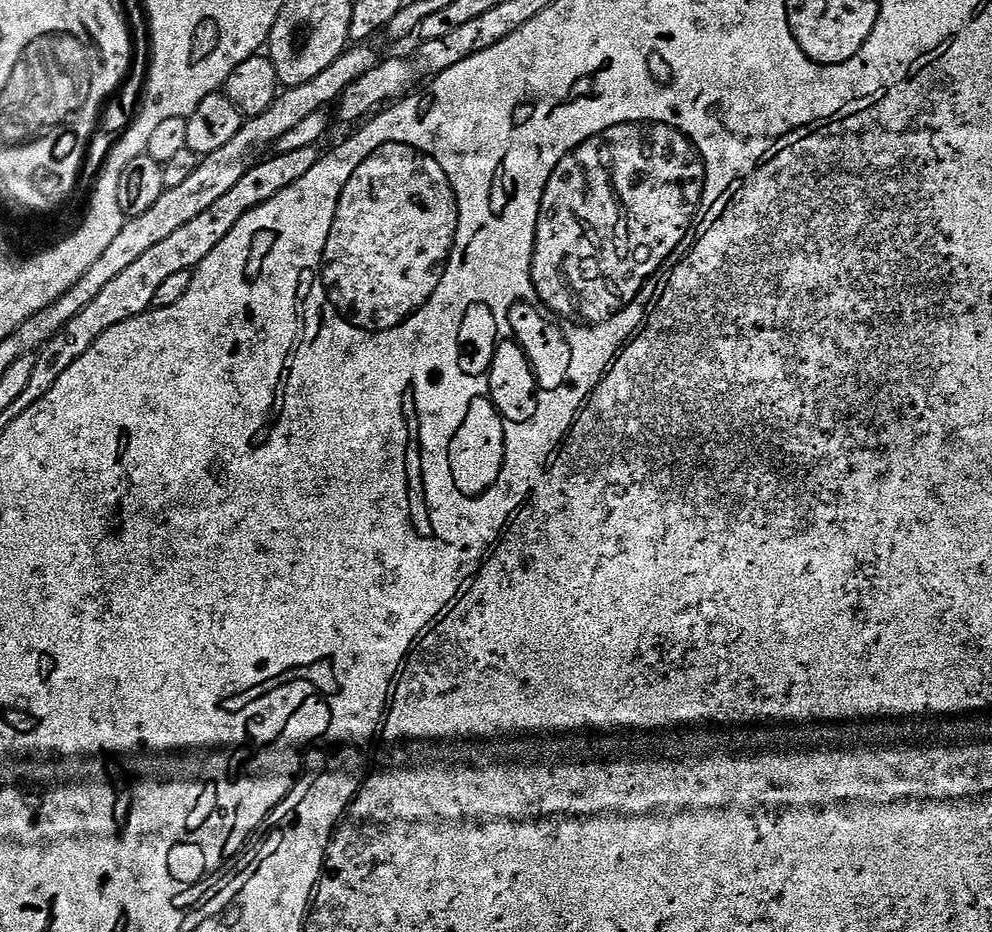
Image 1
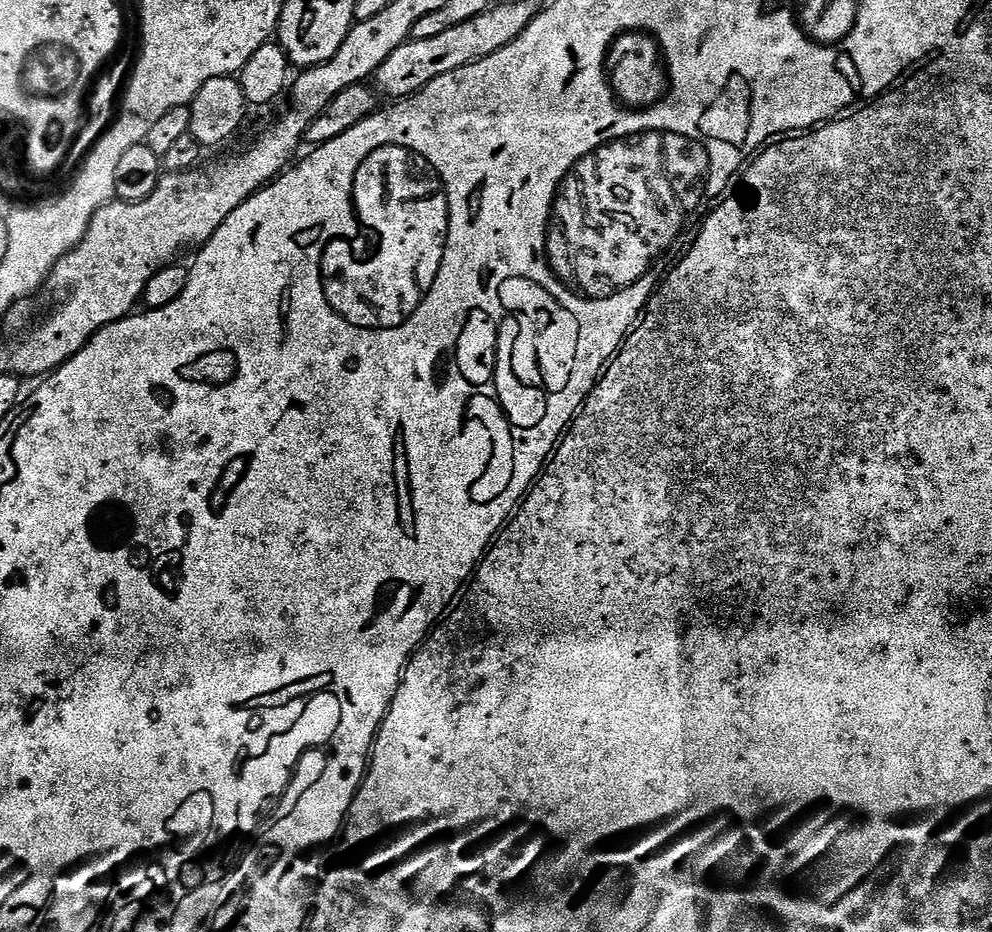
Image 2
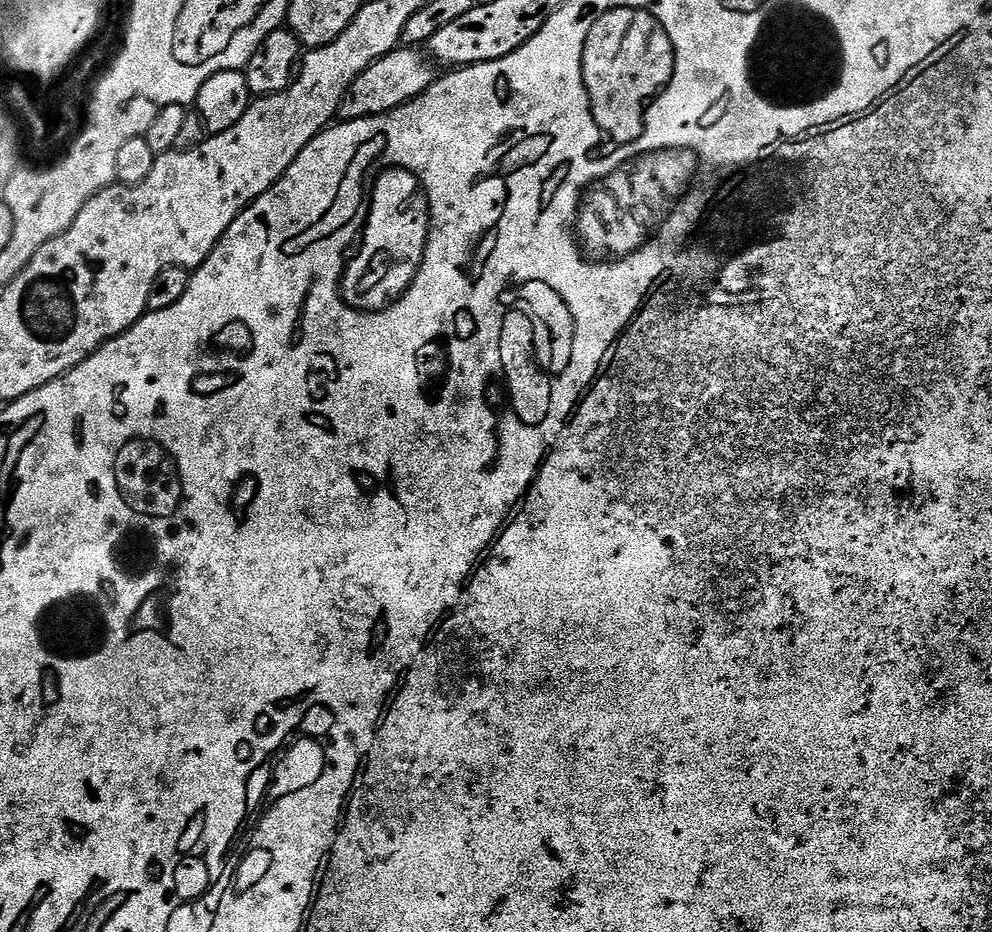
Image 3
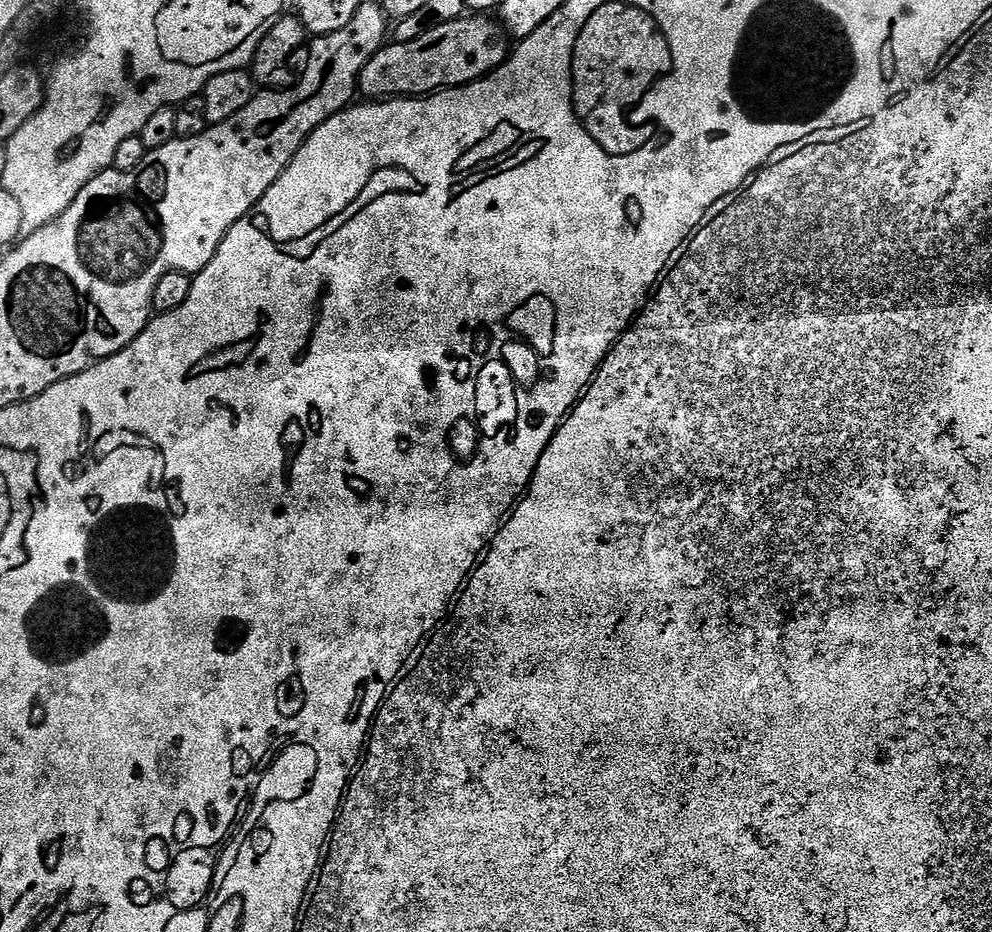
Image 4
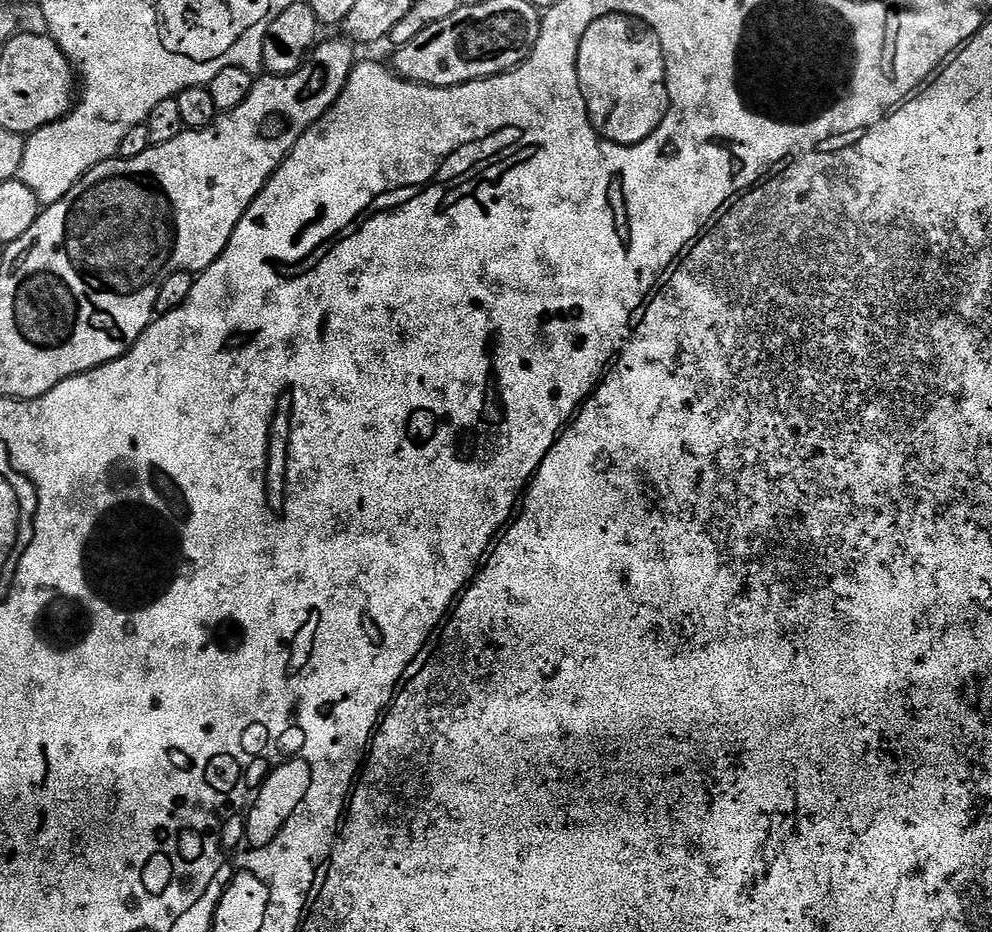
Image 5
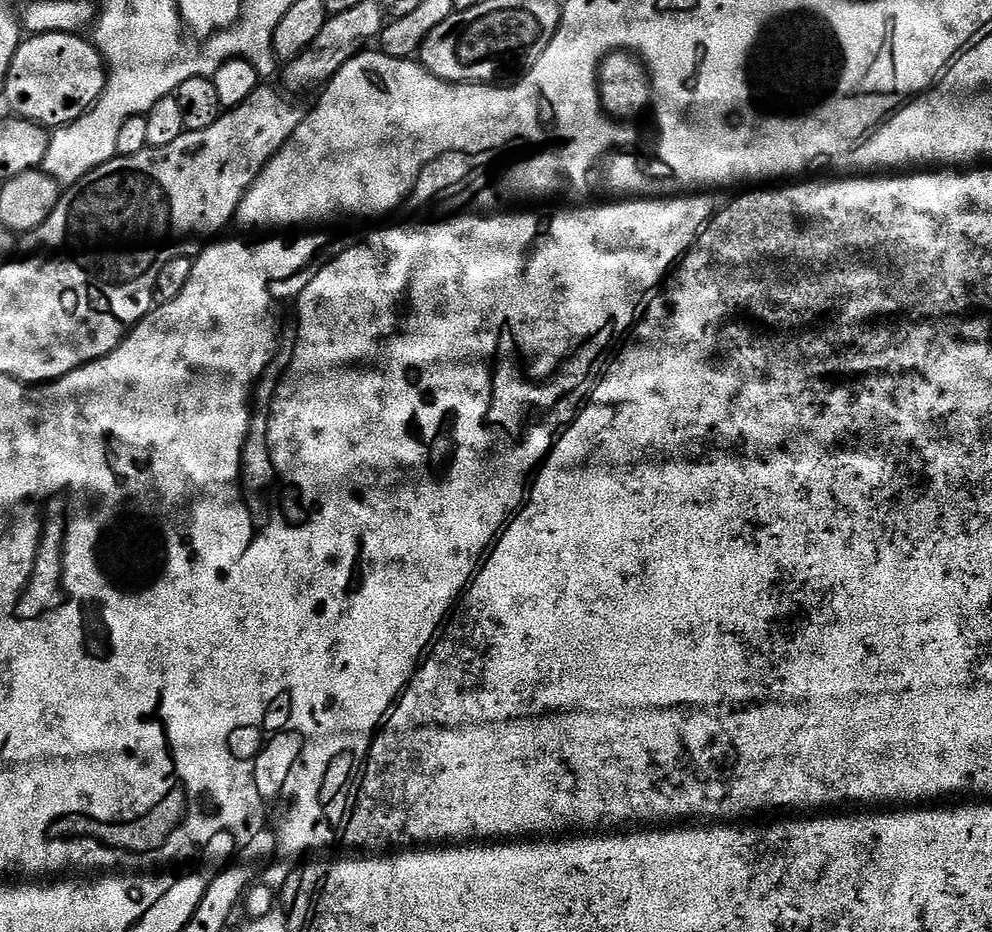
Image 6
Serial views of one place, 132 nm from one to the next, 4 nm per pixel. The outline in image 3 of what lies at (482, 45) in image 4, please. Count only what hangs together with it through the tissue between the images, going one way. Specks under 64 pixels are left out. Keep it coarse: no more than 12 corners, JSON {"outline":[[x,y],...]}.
{"outline":[[397,46],[350,86],[341,121],[416,99],[438,72],[419,47]]}

